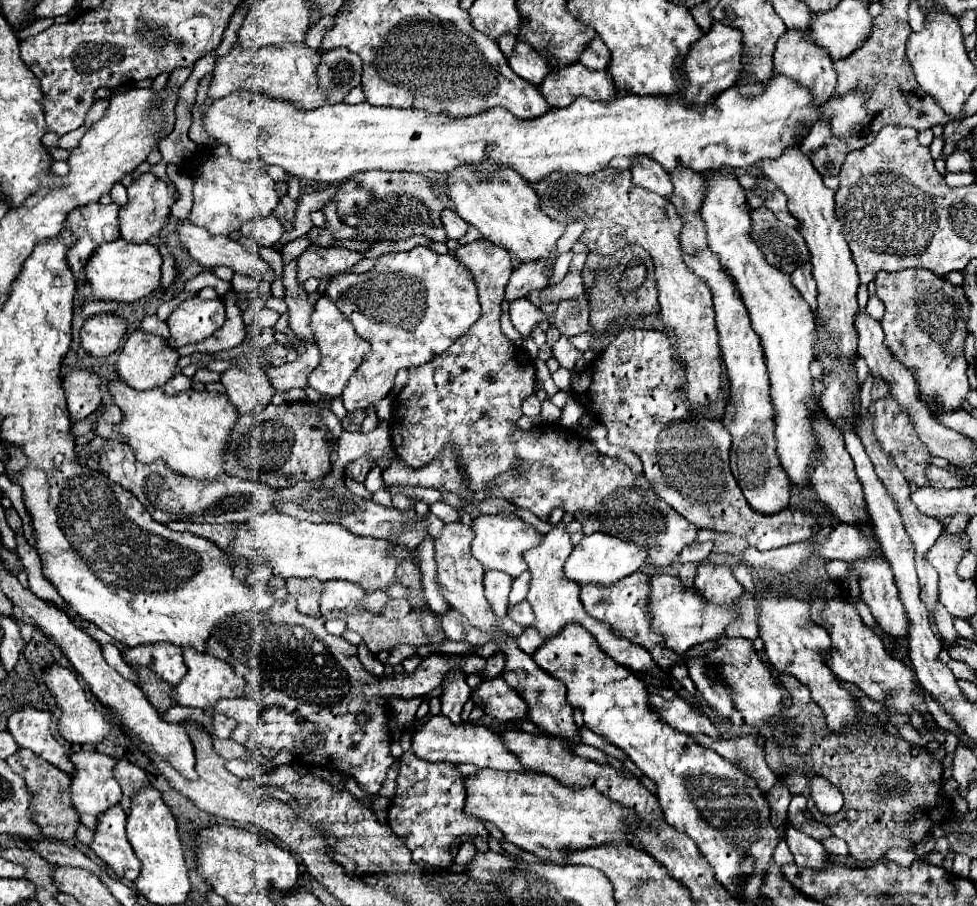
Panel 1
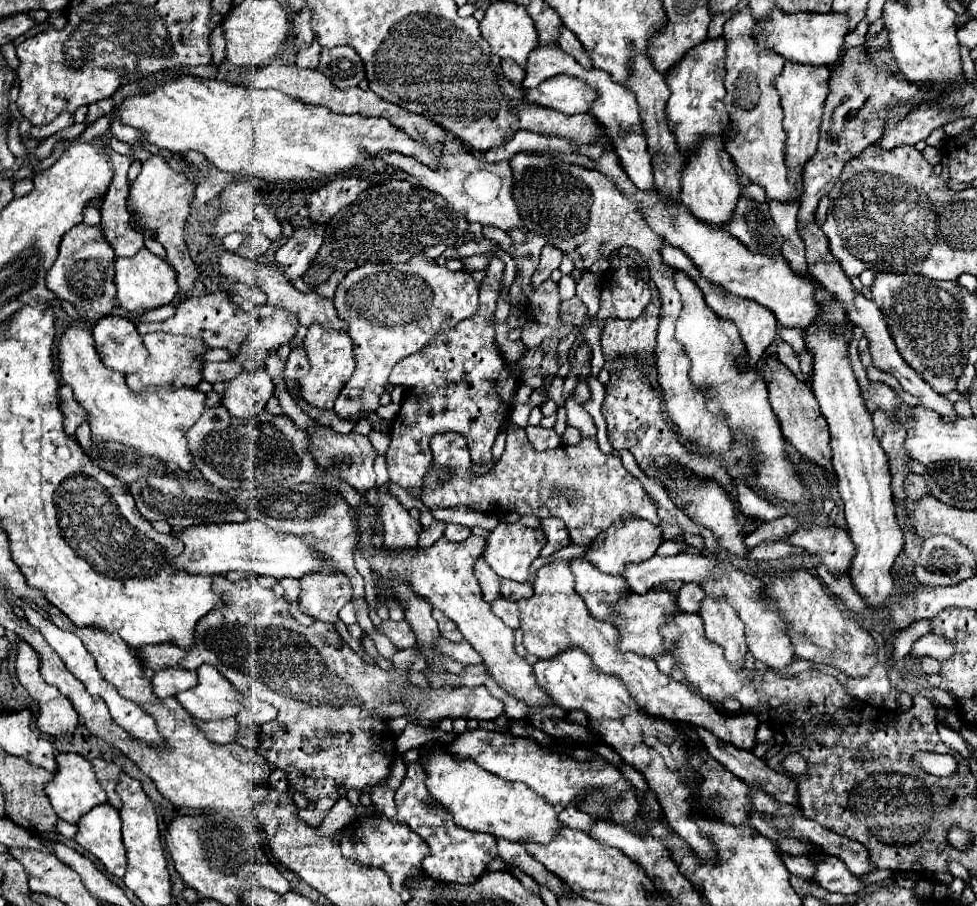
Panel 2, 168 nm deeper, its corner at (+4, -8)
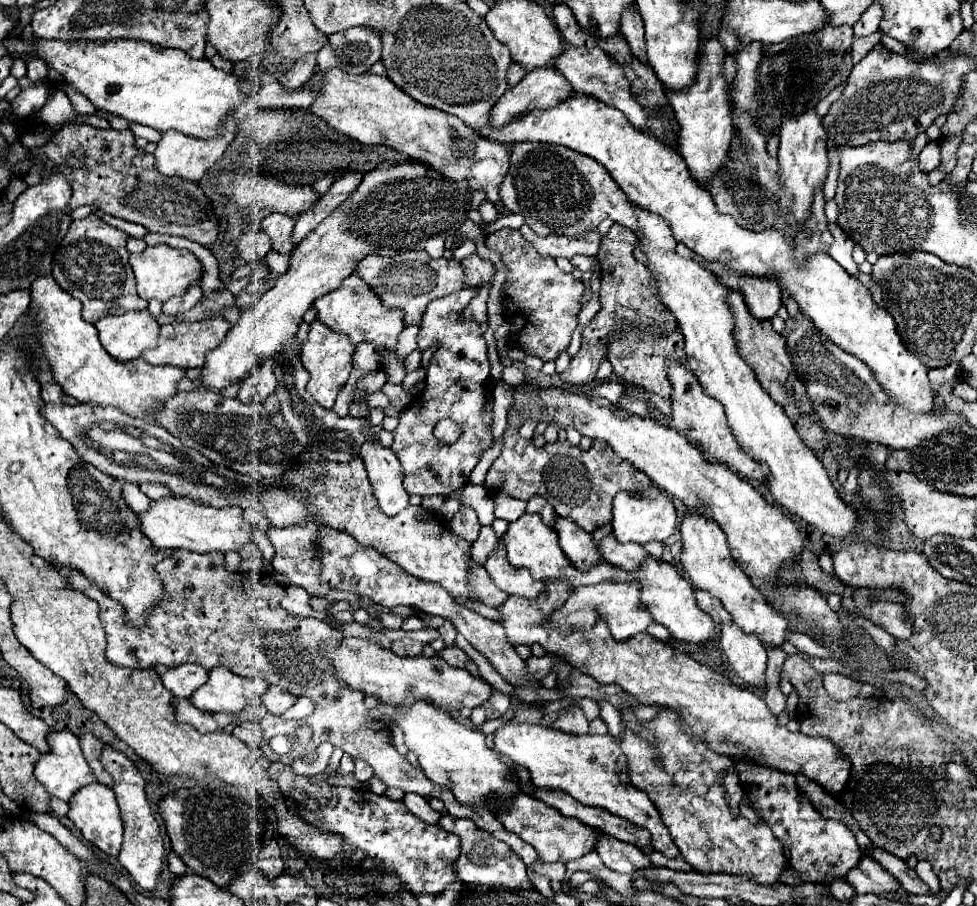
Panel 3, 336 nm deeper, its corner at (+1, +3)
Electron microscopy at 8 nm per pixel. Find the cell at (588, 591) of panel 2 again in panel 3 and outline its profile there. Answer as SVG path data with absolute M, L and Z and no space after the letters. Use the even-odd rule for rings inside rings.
M558 518L556 532L560 538L560 548L568 556L568 560L582 572L590 570L592 566L600 564L604 558L600 550L592 542L592 536L584 532L578 524L572 524L568 518Z

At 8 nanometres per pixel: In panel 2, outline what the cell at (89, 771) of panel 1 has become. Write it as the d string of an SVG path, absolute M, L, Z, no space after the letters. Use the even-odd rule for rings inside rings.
M57 753L57 771L55 771L55 777L53 781L49 781L45 785L45 793L55 809L55 813L65 819L67 823L73 823L77 825L81 815L85 815L89 809L93 809L95 805L101 805L107 801L107 795L105 791L101 789L101 785L97 783L97 777L93 773L93 767L91 763L77 755L77 753Z

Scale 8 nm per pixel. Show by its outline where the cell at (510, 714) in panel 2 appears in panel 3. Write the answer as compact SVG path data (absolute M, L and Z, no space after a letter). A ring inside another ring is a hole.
M408 616L408 618L404 618L402 630L412 632L412 630L422 630L422 628L430 628L422 618L418 618L418 616Z

